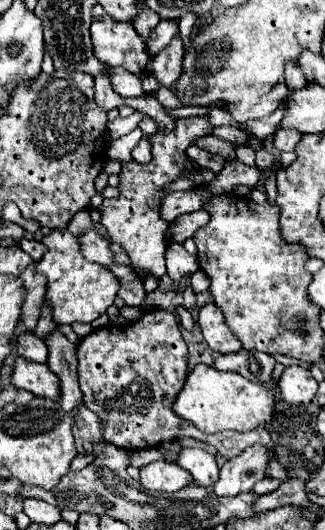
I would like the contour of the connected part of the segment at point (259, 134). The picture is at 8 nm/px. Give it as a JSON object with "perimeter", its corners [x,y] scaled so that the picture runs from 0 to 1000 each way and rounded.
{"perimeter":[[[858,200],[834,219],[809,223],[809,226],[772,226],[772,234],[748,234],[748,238],[723,234],[723,242],[748,245],[748,249],[772,249],[785,260],[815,264],[815,260],[840,257],[858,245],[858,234],[871,226],[871,215],[877,215],[877,204]]]}

